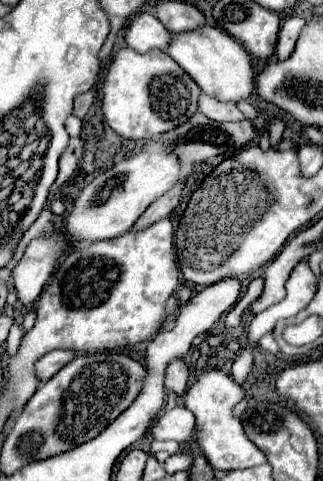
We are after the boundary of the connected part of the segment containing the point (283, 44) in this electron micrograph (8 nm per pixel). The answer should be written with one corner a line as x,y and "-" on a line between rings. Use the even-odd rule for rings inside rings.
290,16
286,18
282,30
280,30
280,36
278,36
278,46
276,46
276,56
278,60
282,60
282,52
284,52
284,60
292,54
294,46
296,46
296,40
304,28
304,18
300,16

